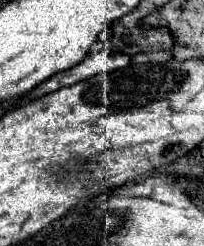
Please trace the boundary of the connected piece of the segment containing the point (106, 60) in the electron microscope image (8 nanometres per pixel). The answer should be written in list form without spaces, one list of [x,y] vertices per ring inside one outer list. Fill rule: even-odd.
[[[107,51],[89,53],[83,59],[83,63],[79,63],[79,65],[67,69],[67,71],[61,71],[61,73],[53,75],[49,81],[45,81],[43,85],[39,85],[27,99],[35,99],[35,97],[41,97],[45,93],[57,91],[61,87],[75,85],[75,83],[79,83],[83,79],[89,79],[89,77],[105,73],[105,71],[125,69],[129,63],[131,63],[131,55],[127,55],[127,53],[107,53]]]

